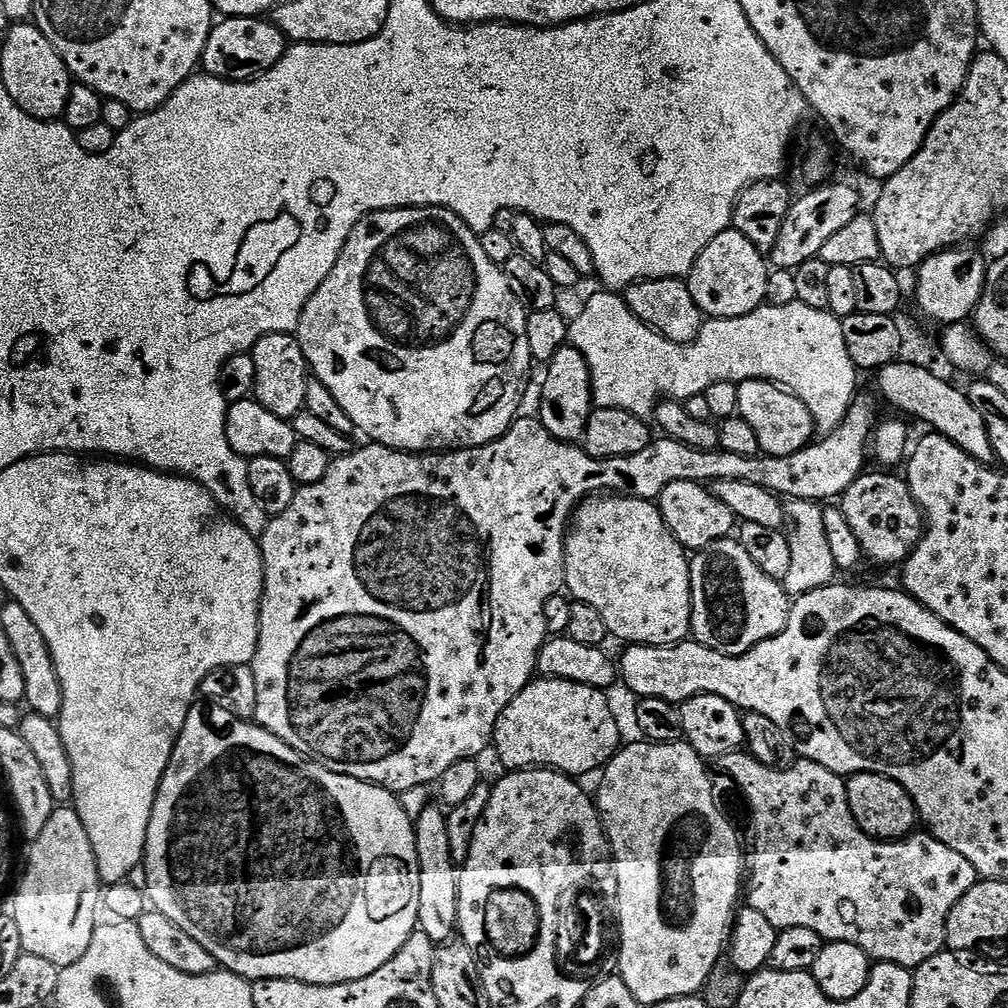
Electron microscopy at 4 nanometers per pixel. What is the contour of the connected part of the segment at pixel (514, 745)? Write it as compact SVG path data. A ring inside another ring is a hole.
M547 678L533 679L514 698L514 702L502 710L496 723L496 732L492 735L494 752L496 748L501 762L508 770L550 768L553 772L562 772L573 778L581 778L596 767L599 769L607 765L621 747L622 739L620 740L620 724L604 696L607 695L601 689L592 688L589 684Z

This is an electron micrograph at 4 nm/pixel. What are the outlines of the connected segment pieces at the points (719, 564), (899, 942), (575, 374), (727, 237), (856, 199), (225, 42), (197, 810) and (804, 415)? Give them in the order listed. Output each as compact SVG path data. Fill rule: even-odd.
M725 538L691 557L692 630L695 643L727 656L741 656L756 644L778 635L786 626L790 597L781 581L758 570L739 539Z
M747 751L728 752L719 757L718 764L724 767L724 772L740 787L742 795L748 799L748 808L752 811L752 852L750 848L750 875L746 880L746 904L747 907L758 910L766 922L770 922L777 930L786 928L805 928L814 930L826 942L837 940L838 942L850 942L862 949L869 958L881 964L897 964L909 970L920 967L922 962L934 958L946 948L946 922L950 918L950 910L958 906L958 902L966 893L978 883L978 877L974 866L958 854L958 850L950 850L942 841L927 831L920 830L915 834L909 834L902 840L885 842L874 840L866 835L858 826L854 814L850 810L850 802L846 791L846 780L843 776L835 776L826 766L818 766L814 762L800 758L788 768L771 768L762 762L758 762Z
M565 346L548 361L546 371L544 385L540 388L538 418L554 438L565 442L579 441L594 411L591 370L588 369L586 358L576 348Z
M729 230L718 234L718 238L714 238L714 242L710 242L706 250L702 250L702 254L698 254L692 271L686 277L686 283L694 302L700 307L705 317L713 320L734 319L750 314L767 301L766 286L769 271L770 264L765 253L756 248L754 242L750 242L750 238L746 238L735 230Z
M828 182L808 190L805 196L797 195L786 214L786 222L782 222L782 230L778 230L778 240L770 249L771 267L795 270L802 262L817 259L822 246L826 246L842 226L850 226L860 211L860 196L848 184Z
M229 16L221 19L208 36L202 68L207 75L223 80L251 80L273 68L284 57L285 51L286 38L271 19Z
M197 702L188 711L182 734L176 739L170 762L156 791L142 861L148 884L147 899L155 911L165 915L174 926L180 927L208 951L223 971L238 974L243 980L297 980L307 984L345 984L361 980L386 966L386 962L406 946L420 922L416 829L413 817L408 817L407 810L396 800L399 800L397 793L387 792L377 784L368 784L365 780L322 767L255 722L238 720L226 710L214 708L207 702Z
M741 380L738 385L738 415L758 436L765 456L789 456L813 443L814 425L810 410L788 389L770 380Z

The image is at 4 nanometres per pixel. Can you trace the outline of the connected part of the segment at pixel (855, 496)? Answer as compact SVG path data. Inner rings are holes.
M865 471L844 491L842 509L850 530L861 546L863 555L868 560L877 560L880 564L903 565L911 556L921 536L924 534L926 521L907 479L903 475L891 476L891 471Z

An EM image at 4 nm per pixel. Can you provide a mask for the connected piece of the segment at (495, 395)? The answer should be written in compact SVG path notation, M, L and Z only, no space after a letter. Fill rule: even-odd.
M391 208L381 212L371 212L364 216L350 230L350 238L346 238L346 246L326 282L311 298L302 310L300 324L294 333L300 342L300 349L310 369L311 375L330 390L334 402L342 406L344 413L350 418L353 429L358 433L365 432L367 439L373 444L384 444L395 448L398 452L414 452L417 454L439 454L445 450L457 448L477 448L497 440L517 419L516 407L520 404L520 387L524 384L524 375L534 368L530 354L530 341L526 338L526 322L528 312L514 298L510 286L503 282L488 284L488 280L499 281L502 276L501 265L486 258L486 250L482 250L480 236L470 231L454 213L445 208Z

